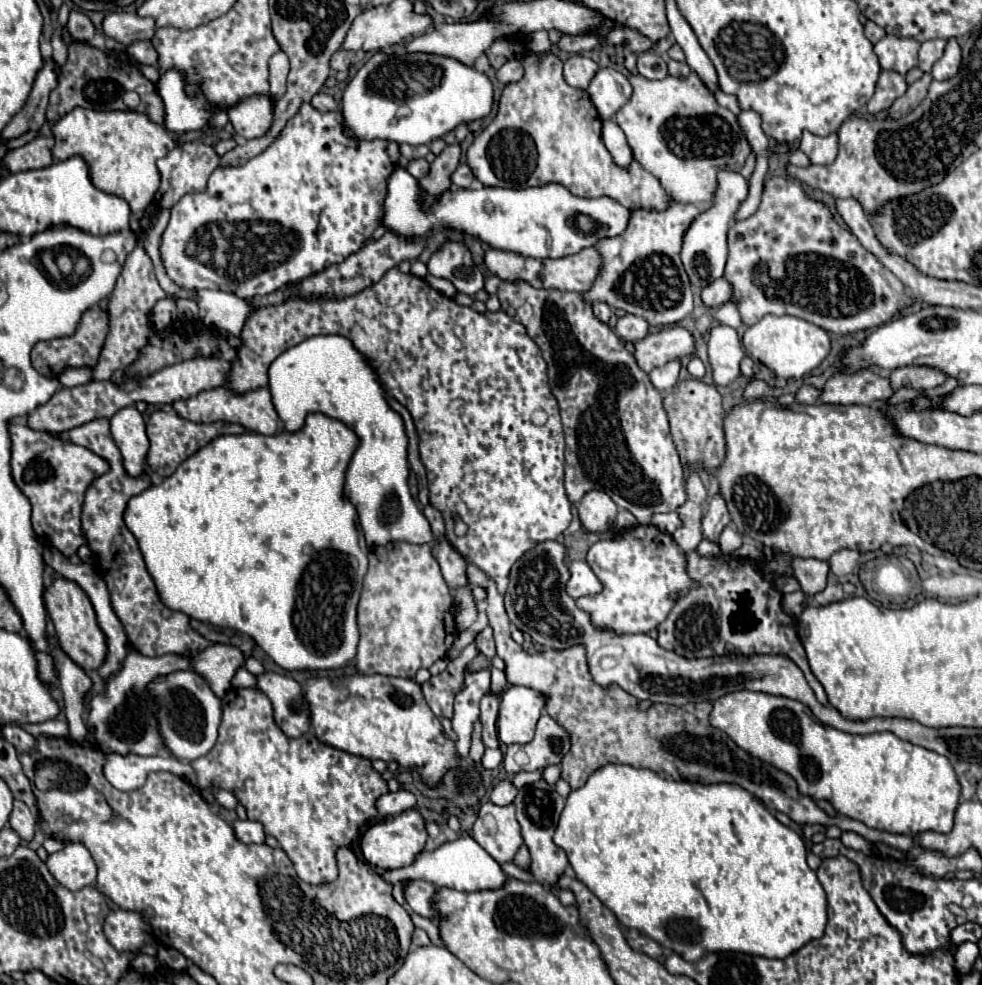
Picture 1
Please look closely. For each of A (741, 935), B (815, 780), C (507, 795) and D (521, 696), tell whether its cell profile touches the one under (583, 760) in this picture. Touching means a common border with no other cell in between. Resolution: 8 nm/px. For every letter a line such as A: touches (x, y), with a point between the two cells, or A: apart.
A: touches (675, 779)
B: touches (757, 757)
C: apart
D: touches (532, 689)

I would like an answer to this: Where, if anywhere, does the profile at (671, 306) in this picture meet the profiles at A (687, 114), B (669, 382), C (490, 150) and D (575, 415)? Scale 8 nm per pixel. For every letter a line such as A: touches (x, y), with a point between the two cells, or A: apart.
A: touches (689, 203)
B: apart
C: touches (652, 208)
D: touches (584, 300)

